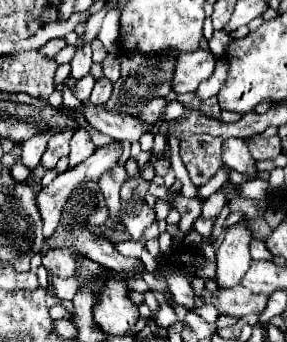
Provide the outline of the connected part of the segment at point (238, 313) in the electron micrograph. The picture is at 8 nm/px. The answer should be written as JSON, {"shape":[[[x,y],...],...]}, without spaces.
{"shape":[[[236,286],[230,290],[218,288],[216,292],[204,290],[202,298],[204,298],[204,304],[216,306],[216,310],[220,314],[242,318],[246,314],[260,314],[264,310],[264,298],[266,296],[248,292],[244,286]]]}

